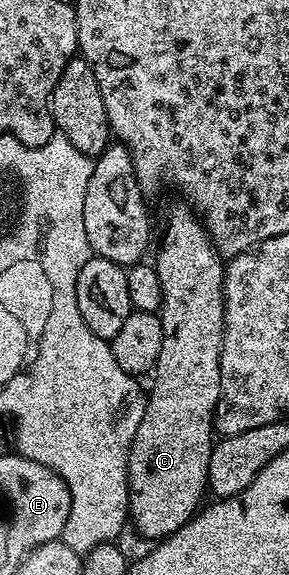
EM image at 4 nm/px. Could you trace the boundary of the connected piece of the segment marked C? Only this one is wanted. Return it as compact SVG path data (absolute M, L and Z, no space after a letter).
M180 205L171 207L169 215L165 218L165 231L161 234L161 247L158 248L157 259L155 259L157 275L163 288L163 300L159 311L161 327L163 328L163 348L159 348L159 360L151 374L153 387L148 387L147 390L143 420L139 420L135 440L129 449L129 517L131 526L134 526L143 537L153 538L152 540L166 538L168 534L174 534L176 530L183 528L183 524L191 521L202 505L201 497L206 497L211 452L215 441L217 401L221 398L221 345L223 344L223 332L225 331L225 266L221 255L217 253L213 245L213 239L209 237L209 232L205 229L205 223L188 205Z

